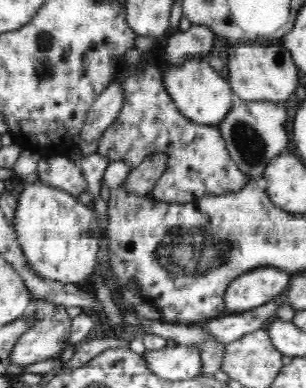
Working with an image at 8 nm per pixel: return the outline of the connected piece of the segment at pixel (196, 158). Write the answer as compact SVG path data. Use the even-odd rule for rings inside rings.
M153 63L129 75L120 83L123 107L116 121L99 138L97 154L110 161L131 162L133 168L153 153L167 156L167 169L151 195L159 202L181 203L201 199L205 194L227 194L241 190L251 181L231 160L221 133L213 125L194 124L177 109L164 84L164 74Z

